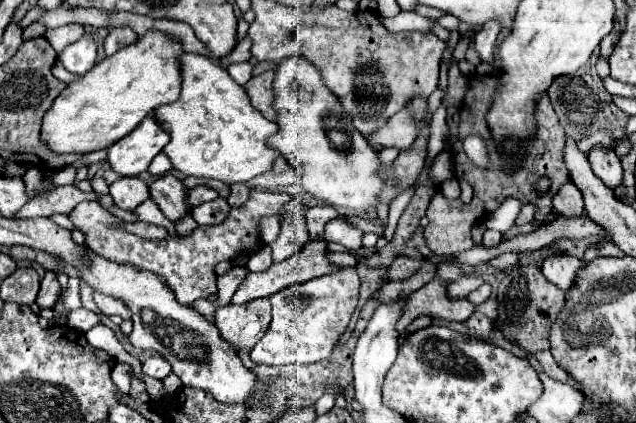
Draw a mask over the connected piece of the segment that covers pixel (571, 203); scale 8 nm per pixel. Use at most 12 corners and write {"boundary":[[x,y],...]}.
{"boundary":[[573,184],[553,196],[553,208],[563,216],[579,216],[583,198]]}

